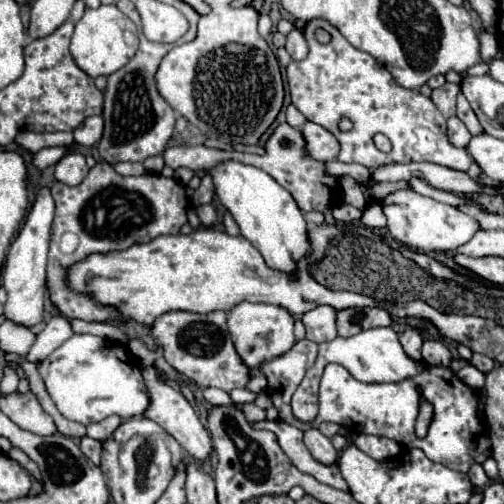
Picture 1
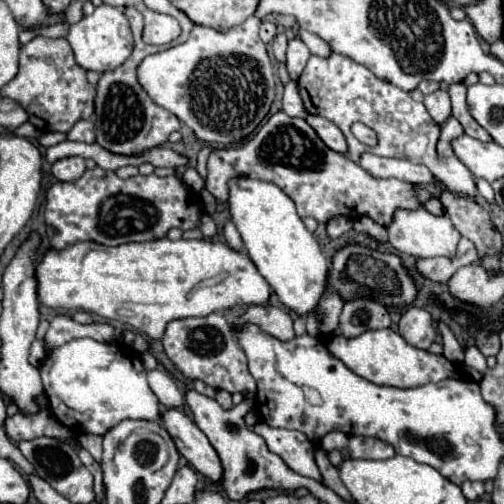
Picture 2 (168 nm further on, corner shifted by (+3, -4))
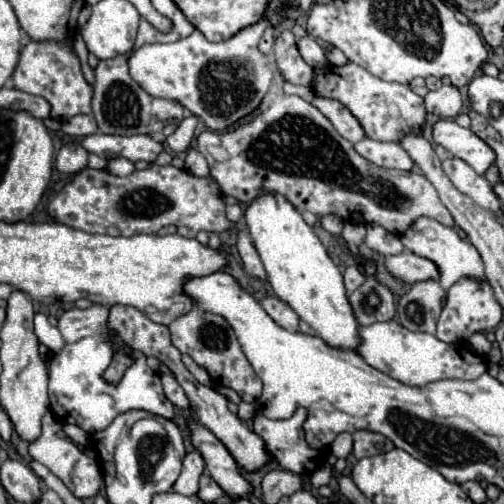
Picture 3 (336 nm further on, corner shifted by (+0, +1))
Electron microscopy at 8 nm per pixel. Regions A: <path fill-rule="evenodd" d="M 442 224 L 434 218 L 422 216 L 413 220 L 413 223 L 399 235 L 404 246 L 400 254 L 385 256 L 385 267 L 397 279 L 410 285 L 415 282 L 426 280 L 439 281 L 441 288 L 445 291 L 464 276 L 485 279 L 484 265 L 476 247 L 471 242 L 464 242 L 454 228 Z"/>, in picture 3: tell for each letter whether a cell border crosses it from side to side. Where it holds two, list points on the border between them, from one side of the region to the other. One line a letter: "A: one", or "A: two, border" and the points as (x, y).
A: two, border (404, 249), (427, 257), (437, 267), (439, 280)

